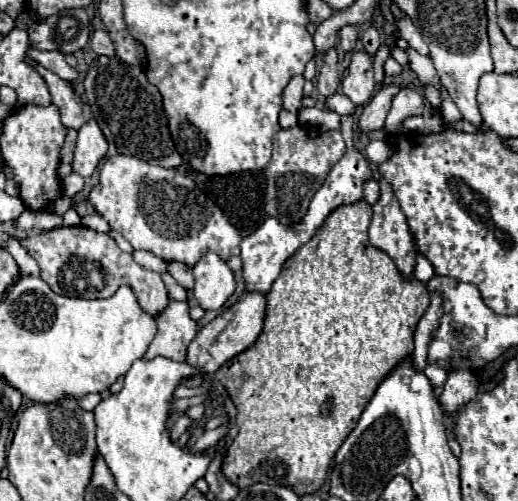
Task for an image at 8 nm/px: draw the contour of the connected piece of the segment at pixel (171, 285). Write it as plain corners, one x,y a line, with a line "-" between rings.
167,271
162,273
161,277
171,299
178,301
187,300
187,290
180,286

